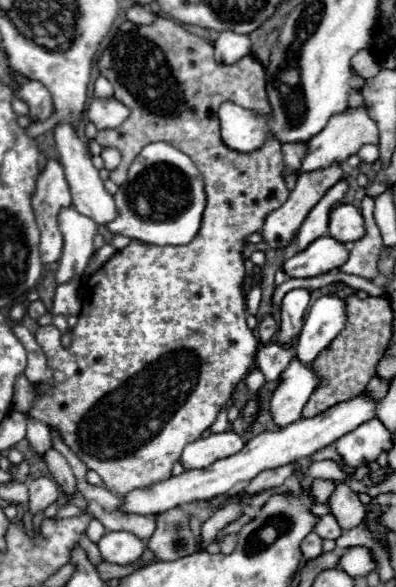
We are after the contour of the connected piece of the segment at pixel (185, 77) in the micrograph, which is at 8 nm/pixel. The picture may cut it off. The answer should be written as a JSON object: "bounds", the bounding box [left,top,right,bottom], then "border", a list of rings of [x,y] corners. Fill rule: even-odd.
{"bounds":[25,16,289,498],"border":[[[155,16],[153,24],[147,26],[139,26],[133,24],[129,20],[125,20],[115,34],[109,38],[109,44],[103,48],[99,60],[97,60],[97,68],[103,76],[107,76],[107,80],[113,84],[115,88],[115,98],[121,100],[123,104],[127,104],[131,108],[131,116],[117,128],[111,130],[99,130],[97,132],[97,142],[101,146],[113,146],[121,152],[121,164],[111,172],[111,180],[115,184],[123,184],[127,180],[127,170],[131,166],[131,160],[135,160],[135,156],[151,142],[163,140],[175,148],[179,148],[181,152],[185,152],[187,156],[191,156],[191,160],[195,162],[195,166],[199,168],[199,172],[203,174],[205,180],[205,188],[207,188],[207,212],[203,214],[203,224],[201,224],[201,232],[199,236],[185,246],[155,246],[155,244],[141,244],[141,242],[131,242],[127,248],[117,250],[117,254],[103,266],[99,268],[95,274],[91,274],[87,278],[87,288],[85,288],[85,296],[83,298],[83,310],[79,314],[79,322],[73,328],[71,336],[71,344],[69,348],[61,344],[61,332],[55,326],[41,326],[35,334],[37,344],[43,348],[45,356],[47,356],[47,364],[53,370],[53,382],[45,384],[47,392],[35,392],[35,400],[29,408],[29,412],[25,414],[27,418],[35,418],[39,422],[43,422],[45,426],[49,426],[49,430],[55,430],[61,434],[63,442],[71,448],[71,452],[75,456],[79,456],[79,460],[95,470],[101,478],[103,484],[109,492],[113,492],[115,496],[123,498],[129,492],[137,490],[137,488],[149,488],[157,482],[163,482],[171,476],[173,464],[181,458],[183,448],[197,440],[217,418],[217,414],[221,412],[221,408],[231,400],[233,390],[237,388],[237,384],[249,374],[253,360],[255,360],[255,352],[259,348],[259,340],[253,336],[253,330],[247,326],[247,302],[245,302],[245,294],[243,294],[243,284],[245,284],[245,266],[243,266],[243,248],[245,248],[245,238],[253,232],[259,232],[263,228],[265,218],[277,210],[289,196],[289,188],[285,186],[283,180],[283,156],[281,156],[281,142],[277,140],[277,136],[267,136],[265,144],[253,152],[237,152],[231,150],[229,146],[223,144],[221,140],[221,128],[219,128],[219,116],[217,110],[223,102],[235,102],[241,108],[249,108],[259,116],[269,116],[271,114],[271,104],[267,100],[265,94],[265,68],[257,62],[257,58],[253,56],[243,56],[239,62],[227,66],[227,64],[219,64],[213,58],[213,44],[209,44],[207,40],[187,32],[183,26],[179,26],[177,22],[163,18],[163,16]]]}

